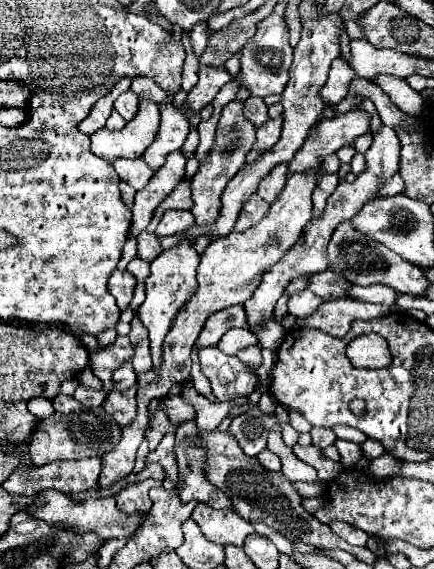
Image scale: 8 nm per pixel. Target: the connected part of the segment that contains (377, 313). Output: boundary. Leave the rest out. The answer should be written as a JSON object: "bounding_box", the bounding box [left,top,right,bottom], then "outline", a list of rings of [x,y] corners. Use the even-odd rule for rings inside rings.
{"bounding_box":[281,298,389,338],"outline":[[[341,298],[341,300],[329,300],[325,302],[325,306],[319,306],[319,310],[315,310],[315,314],[307,318],[307,322],[299,322],[299,318],[289,314],[283,318],[281,324],[285,328],[295,328],[295,326],[319,328],[331,336],[343,338],[355,320],[373,320],[373,318],[381,318],[387,314],[389,314],[387,306]]]}

